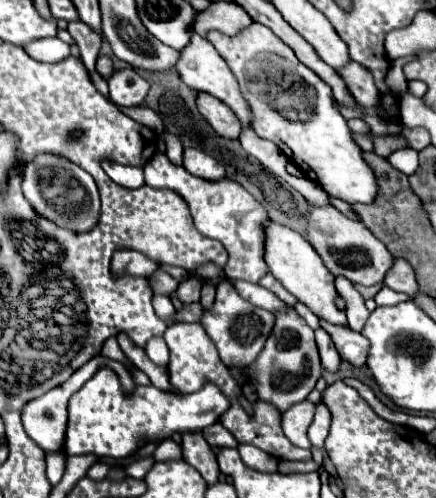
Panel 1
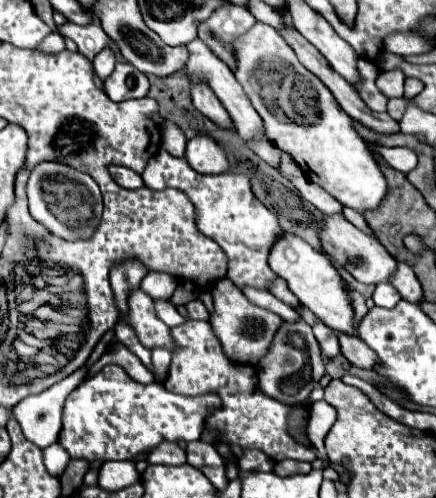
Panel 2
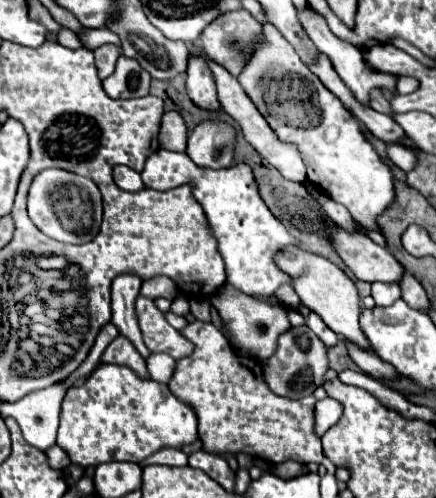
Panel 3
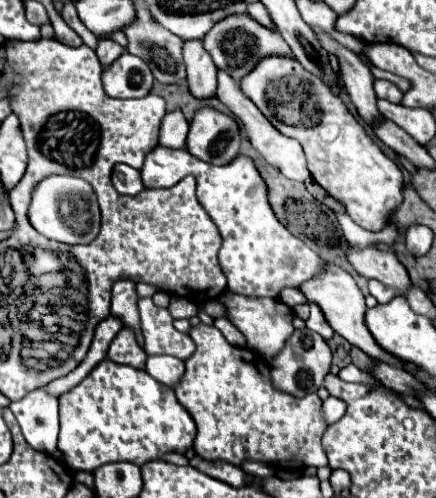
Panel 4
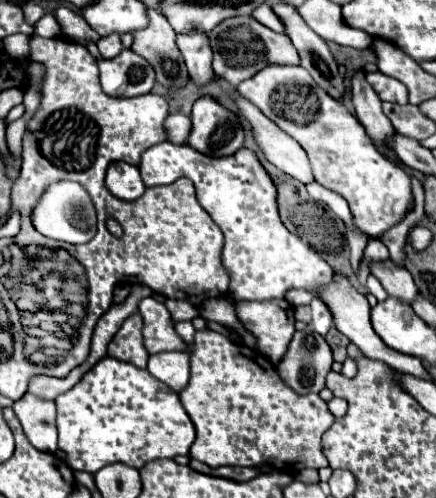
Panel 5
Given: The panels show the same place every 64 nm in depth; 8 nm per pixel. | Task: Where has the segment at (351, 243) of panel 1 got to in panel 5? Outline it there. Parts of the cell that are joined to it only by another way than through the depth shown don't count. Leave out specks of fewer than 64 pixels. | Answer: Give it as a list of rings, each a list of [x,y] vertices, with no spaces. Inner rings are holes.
[[[388,260],[384,264],[372,264],[370,272],[382,282],[388,296],[394,296],[406,304],[412,304],[412,300],[416,300],[418,288],[406,268],[396,266],[392,260]]]

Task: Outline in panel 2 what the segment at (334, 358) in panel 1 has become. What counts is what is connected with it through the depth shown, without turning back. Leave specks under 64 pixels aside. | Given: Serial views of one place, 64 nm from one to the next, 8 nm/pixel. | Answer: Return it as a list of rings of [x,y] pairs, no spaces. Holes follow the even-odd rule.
[[[316,320],[314,326],[312,326],[312,330],[314,330],[314,336],[316,336],[316,340],[320,342],[322,354],[324,354],[326,358],[332,358],[332,356],[336,356],[336,354],[340,352],[340,344],[338,344],[338,340],[336,340],[336,332],[330,330],[324,322]]]

